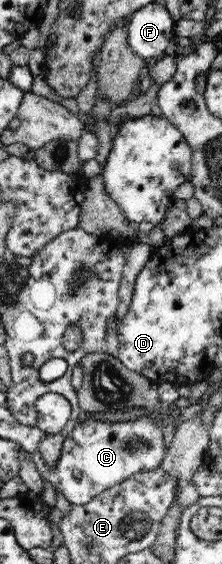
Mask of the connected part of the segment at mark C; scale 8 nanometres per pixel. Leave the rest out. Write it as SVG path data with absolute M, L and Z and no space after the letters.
M150 417L121 424L103 423L103 421L90 419L79 423L64 439L55 465L49 466L39 451L32 453L33 461L49 491L61 491L70 503L85 505L107 488L120 484L134 473L152 470L157 467L165 453L163 440L161 439L163 427L164 425L157 423L155 419L151 420Z

